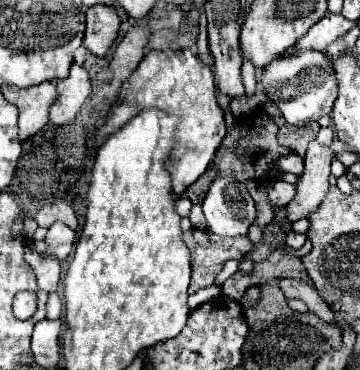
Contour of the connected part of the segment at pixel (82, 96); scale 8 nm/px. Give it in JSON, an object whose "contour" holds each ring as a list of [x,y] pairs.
{"contour":[[[72,65],[70,75],[66,79],[56,81],[58,97],[50,107],[50,121],[54,125],[72,123],[80,107],[84,105],[86,97],[90,95],[90,77],[84,67]]]}

